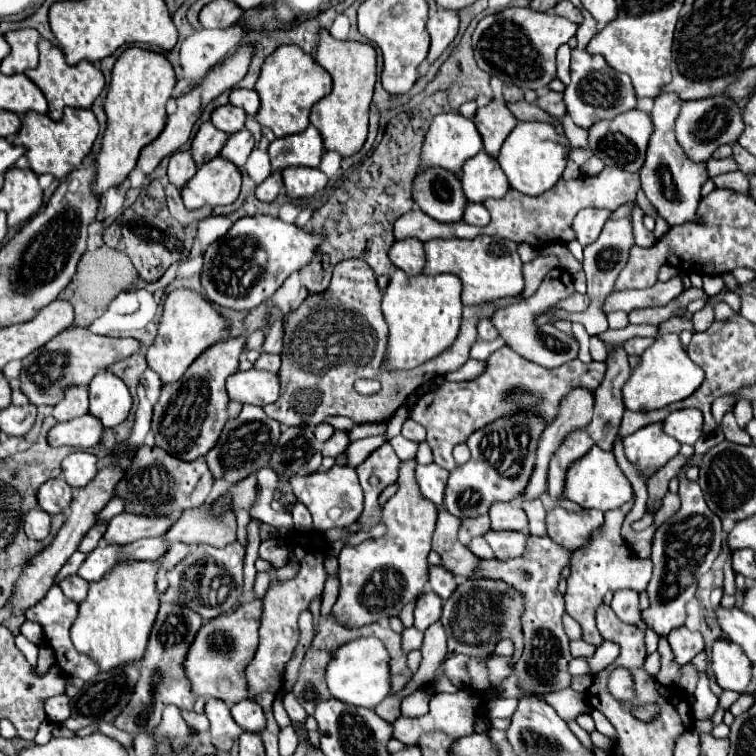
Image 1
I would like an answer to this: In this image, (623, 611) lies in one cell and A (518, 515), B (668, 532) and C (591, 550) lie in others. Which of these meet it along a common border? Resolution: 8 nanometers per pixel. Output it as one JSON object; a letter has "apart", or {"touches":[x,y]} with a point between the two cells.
{"A":"apart","B":{"touches":[641,619]},"C":{"touches":[627,588]}}

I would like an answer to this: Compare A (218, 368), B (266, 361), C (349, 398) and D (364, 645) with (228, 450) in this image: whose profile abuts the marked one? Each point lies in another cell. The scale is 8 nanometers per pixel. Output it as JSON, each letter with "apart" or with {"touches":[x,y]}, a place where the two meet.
{"A":{"touches":[218,437]},"B":"apart","C":{"touches":[272,418]},"D":"apart"}

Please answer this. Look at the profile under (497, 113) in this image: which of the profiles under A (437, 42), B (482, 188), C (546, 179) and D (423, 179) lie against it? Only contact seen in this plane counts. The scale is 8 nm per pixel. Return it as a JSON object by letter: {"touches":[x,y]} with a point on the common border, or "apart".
{"A":"apart","B":{"touches":[489,154]},"C":{"touches":[506,138]},"D":"apart"}

